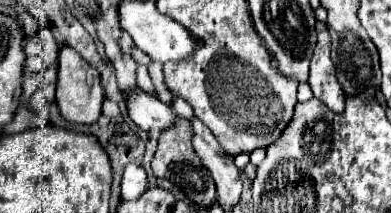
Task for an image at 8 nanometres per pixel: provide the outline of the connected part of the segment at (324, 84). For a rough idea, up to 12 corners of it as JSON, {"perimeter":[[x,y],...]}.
{"perimeter":[[316,25],[318,43],[310,61],[310,87],[334,113],[344,93],[330,59],[330,33]]}

